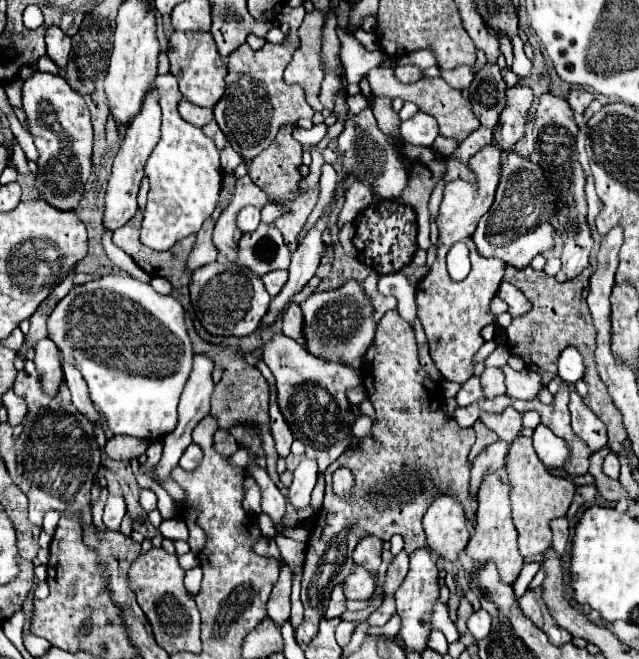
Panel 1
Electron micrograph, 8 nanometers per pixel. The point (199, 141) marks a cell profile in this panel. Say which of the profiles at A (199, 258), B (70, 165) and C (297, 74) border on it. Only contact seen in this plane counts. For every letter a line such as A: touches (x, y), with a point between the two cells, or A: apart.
A: touches (201, 226)
B: apart
C: apart

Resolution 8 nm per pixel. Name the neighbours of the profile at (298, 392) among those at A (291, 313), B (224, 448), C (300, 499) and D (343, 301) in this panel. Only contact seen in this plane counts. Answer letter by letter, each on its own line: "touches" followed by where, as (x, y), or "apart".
A: touches (294, 339)
B: apart
C: touches (315, 462)
D: touches (324, 359)

